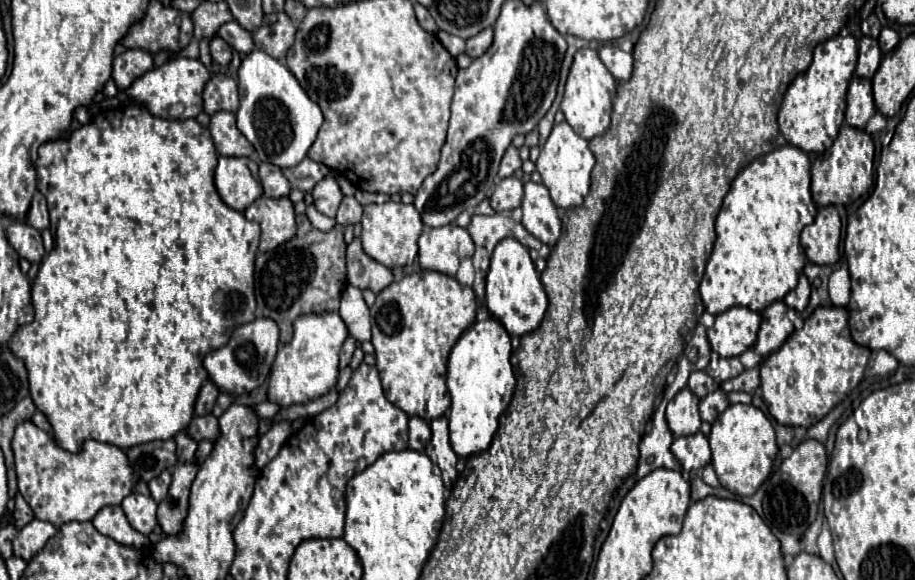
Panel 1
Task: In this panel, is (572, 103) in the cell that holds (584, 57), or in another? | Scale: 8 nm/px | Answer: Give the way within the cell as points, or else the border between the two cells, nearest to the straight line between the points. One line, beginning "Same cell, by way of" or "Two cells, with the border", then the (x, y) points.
Same cell, by way of (579, 103)

